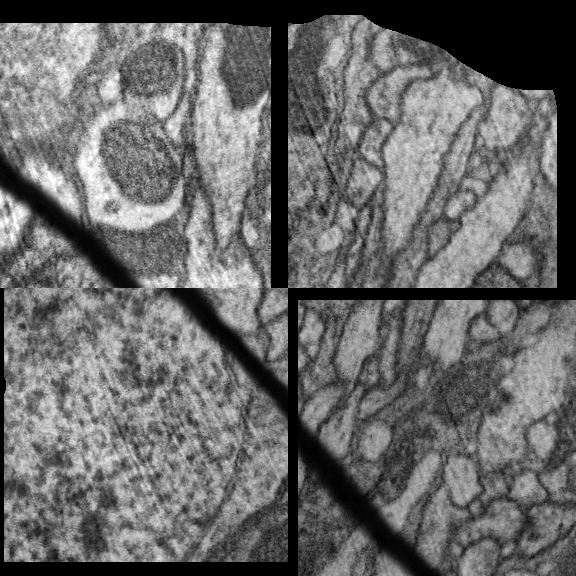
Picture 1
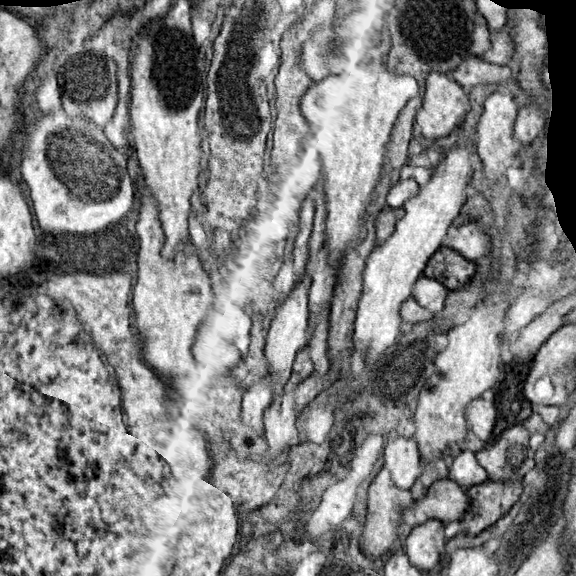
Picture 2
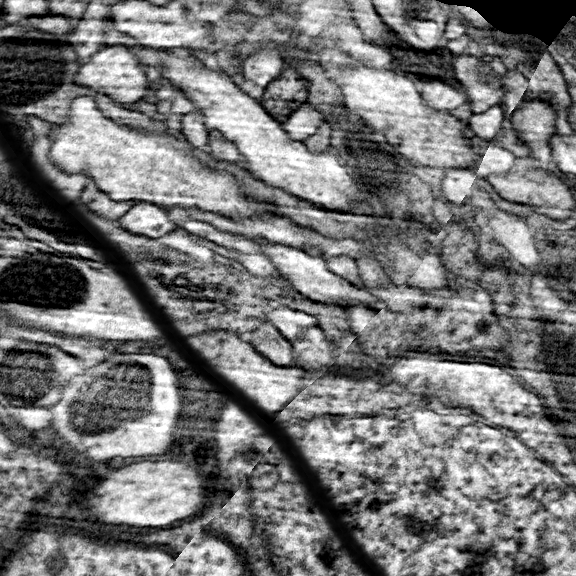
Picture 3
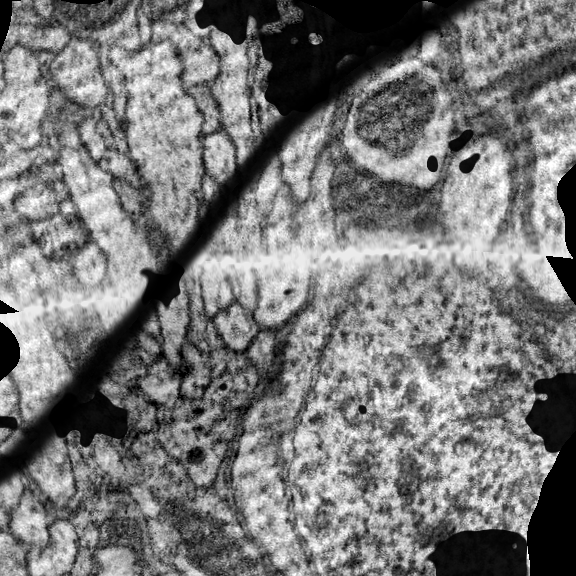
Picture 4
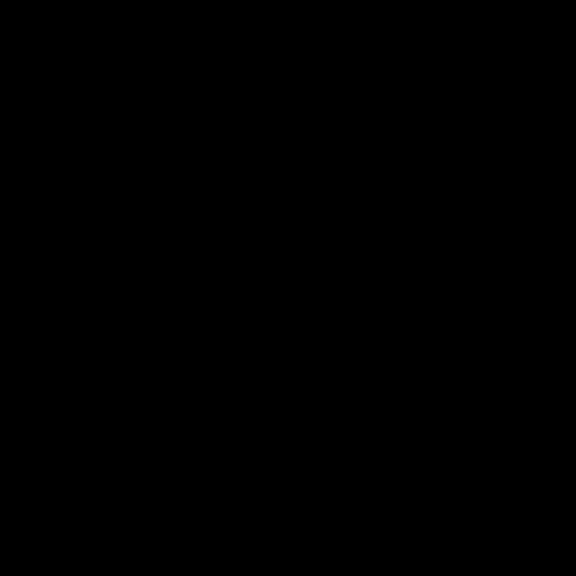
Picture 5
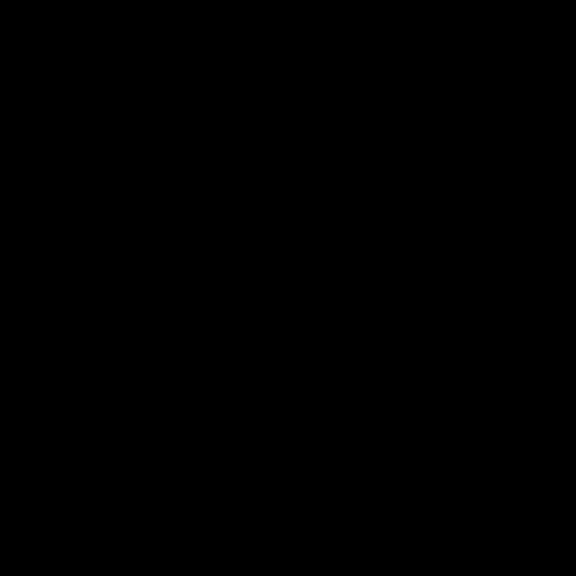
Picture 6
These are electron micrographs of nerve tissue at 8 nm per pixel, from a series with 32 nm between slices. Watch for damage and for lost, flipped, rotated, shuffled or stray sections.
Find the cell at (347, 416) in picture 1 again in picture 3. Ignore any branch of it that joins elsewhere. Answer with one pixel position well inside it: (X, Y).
(425, 272)

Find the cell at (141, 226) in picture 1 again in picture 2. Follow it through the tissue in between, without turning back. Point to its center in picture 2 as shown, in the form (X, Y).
(79, 183)

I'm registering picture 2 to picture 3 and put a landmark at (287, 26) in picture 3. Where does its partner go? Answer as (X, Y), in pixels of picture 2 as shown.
(518, 254)

